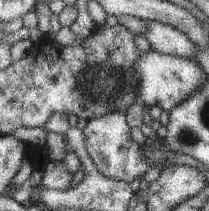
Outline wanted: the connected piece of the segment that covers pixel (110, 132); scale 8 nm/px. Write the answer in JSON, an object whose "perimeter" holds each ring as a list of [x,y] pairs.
{"perimeter":[[[115,110],[115,112],[103,114],[103,116],[91,118],[82,131],[89,156],[93,159],[97,170],[107,178],[130,183],[132,180],[142,178],[147,172],[149,162],[147,162],[141,146],[135,144],[131,138],[131,130],[129,130],[125,112]]]}

